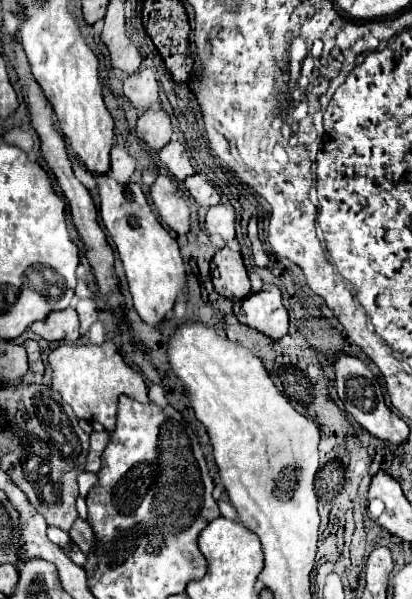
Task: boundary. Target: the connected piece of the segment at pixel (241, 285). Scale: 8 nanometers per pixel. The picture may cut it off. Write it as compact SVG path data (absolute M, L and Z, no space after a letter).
M221 248L211 260L211 282L215 292L229 300L243 300L251 294L251 282L241 252Z

